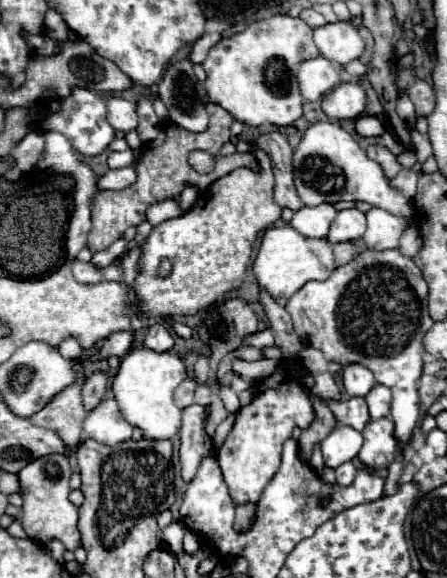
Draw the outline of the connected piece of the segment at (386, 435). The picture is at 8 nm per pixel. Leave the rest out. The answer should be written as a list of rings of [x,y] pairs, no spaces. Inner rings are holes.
[[[388,418],[370,420],[362,430],[362,436],[364,446],[358,454],[360,462],[370,470],[388,468],[398,448],[398,440],[394,436],[394,422],[390,422]]]

